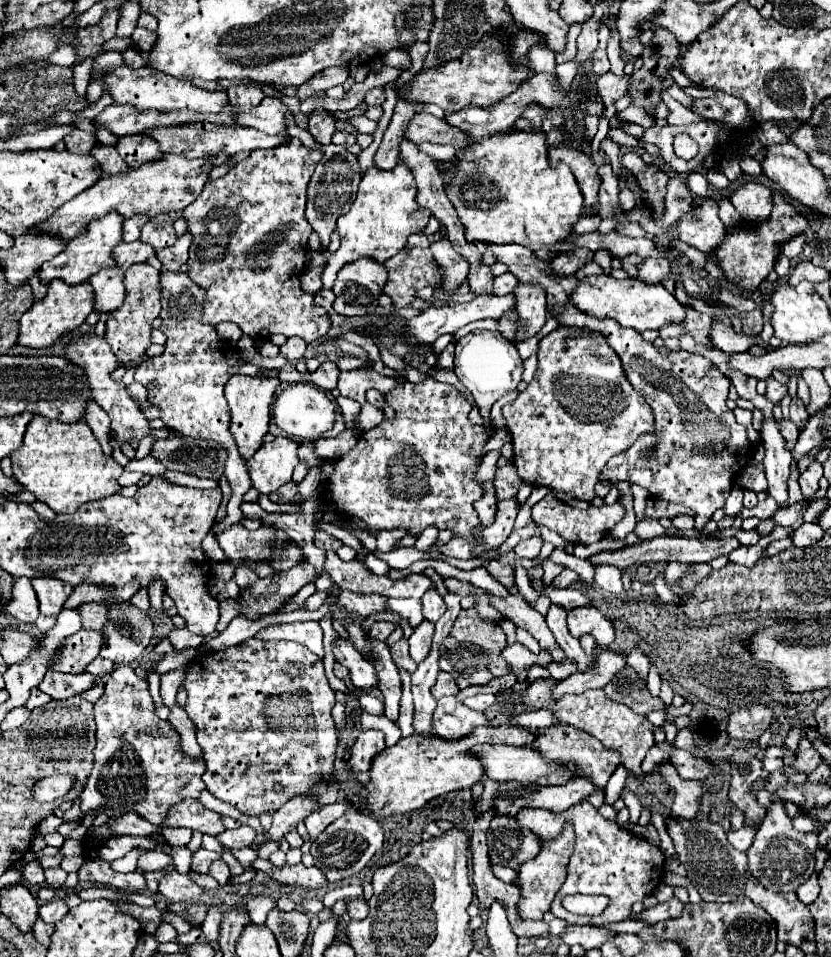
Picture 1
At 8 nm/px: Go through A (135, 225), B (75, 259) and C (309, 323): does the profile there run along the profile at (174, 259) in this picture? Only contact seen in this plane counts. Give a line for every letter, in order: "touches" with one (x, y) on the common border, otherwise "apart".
A: apart
B: apart
C: touches (189, 245)

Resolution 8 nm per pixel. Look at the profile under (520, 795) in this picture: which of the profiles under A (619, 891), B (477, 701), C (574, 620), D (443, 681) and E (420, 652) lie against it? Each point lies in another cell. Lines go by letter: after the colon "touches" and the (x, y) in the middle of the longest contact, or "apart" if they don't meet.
A: touches (549, 810)
B: apart
C: apart
D: apart
E: apart

